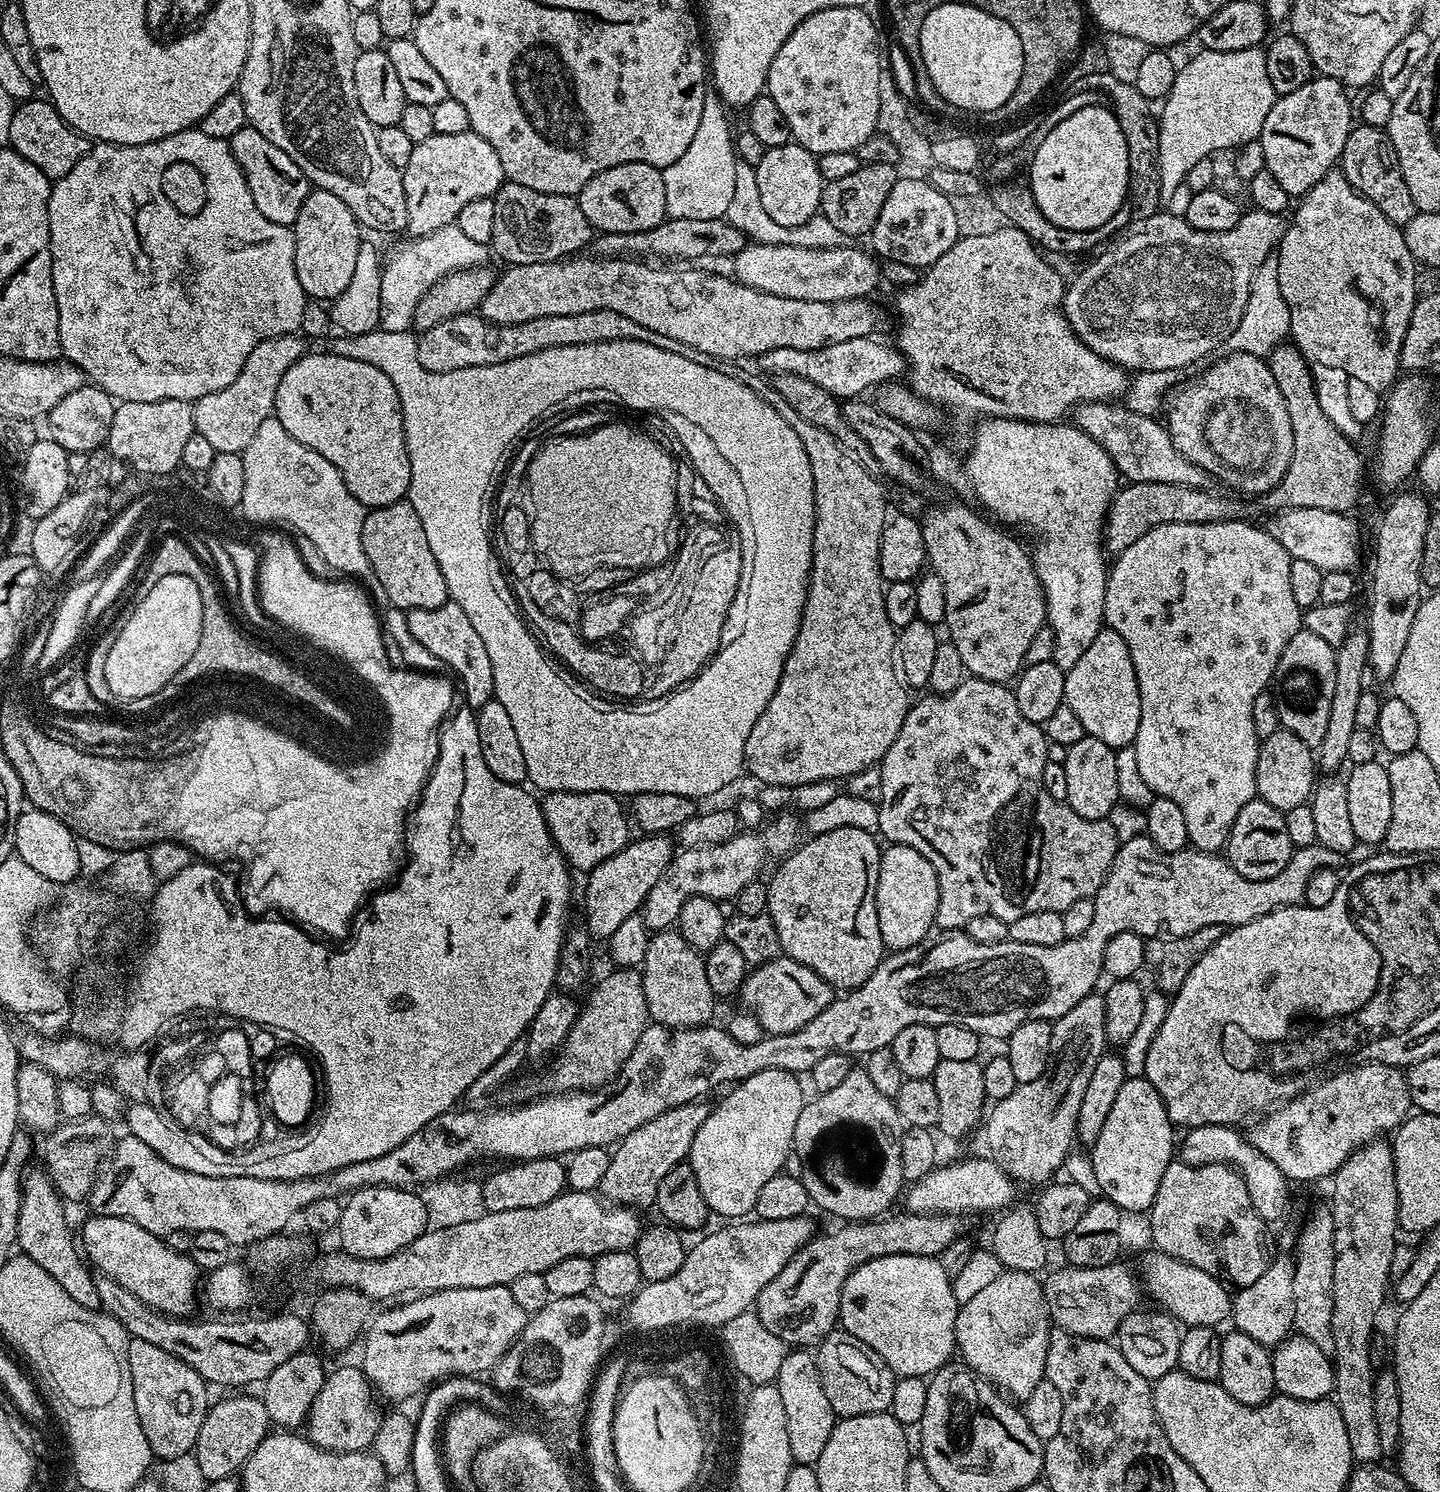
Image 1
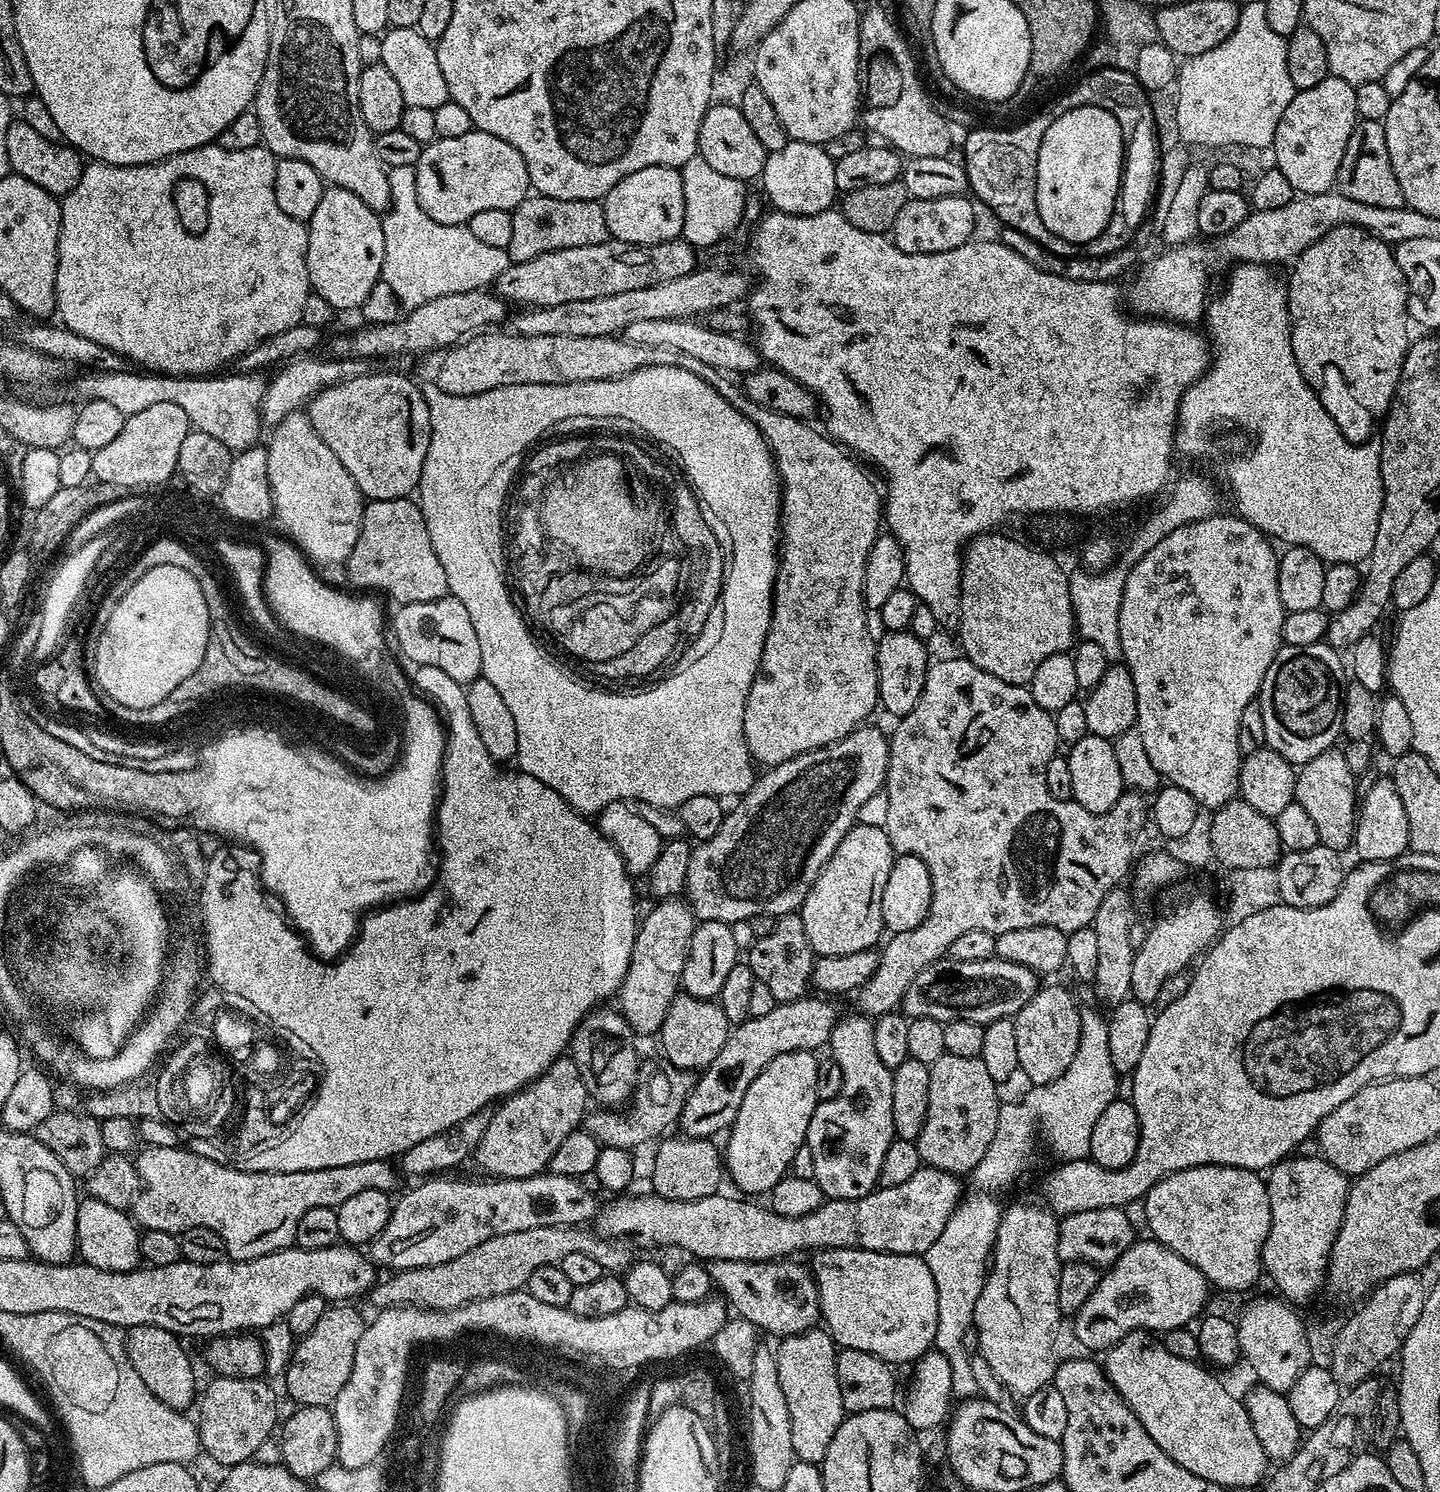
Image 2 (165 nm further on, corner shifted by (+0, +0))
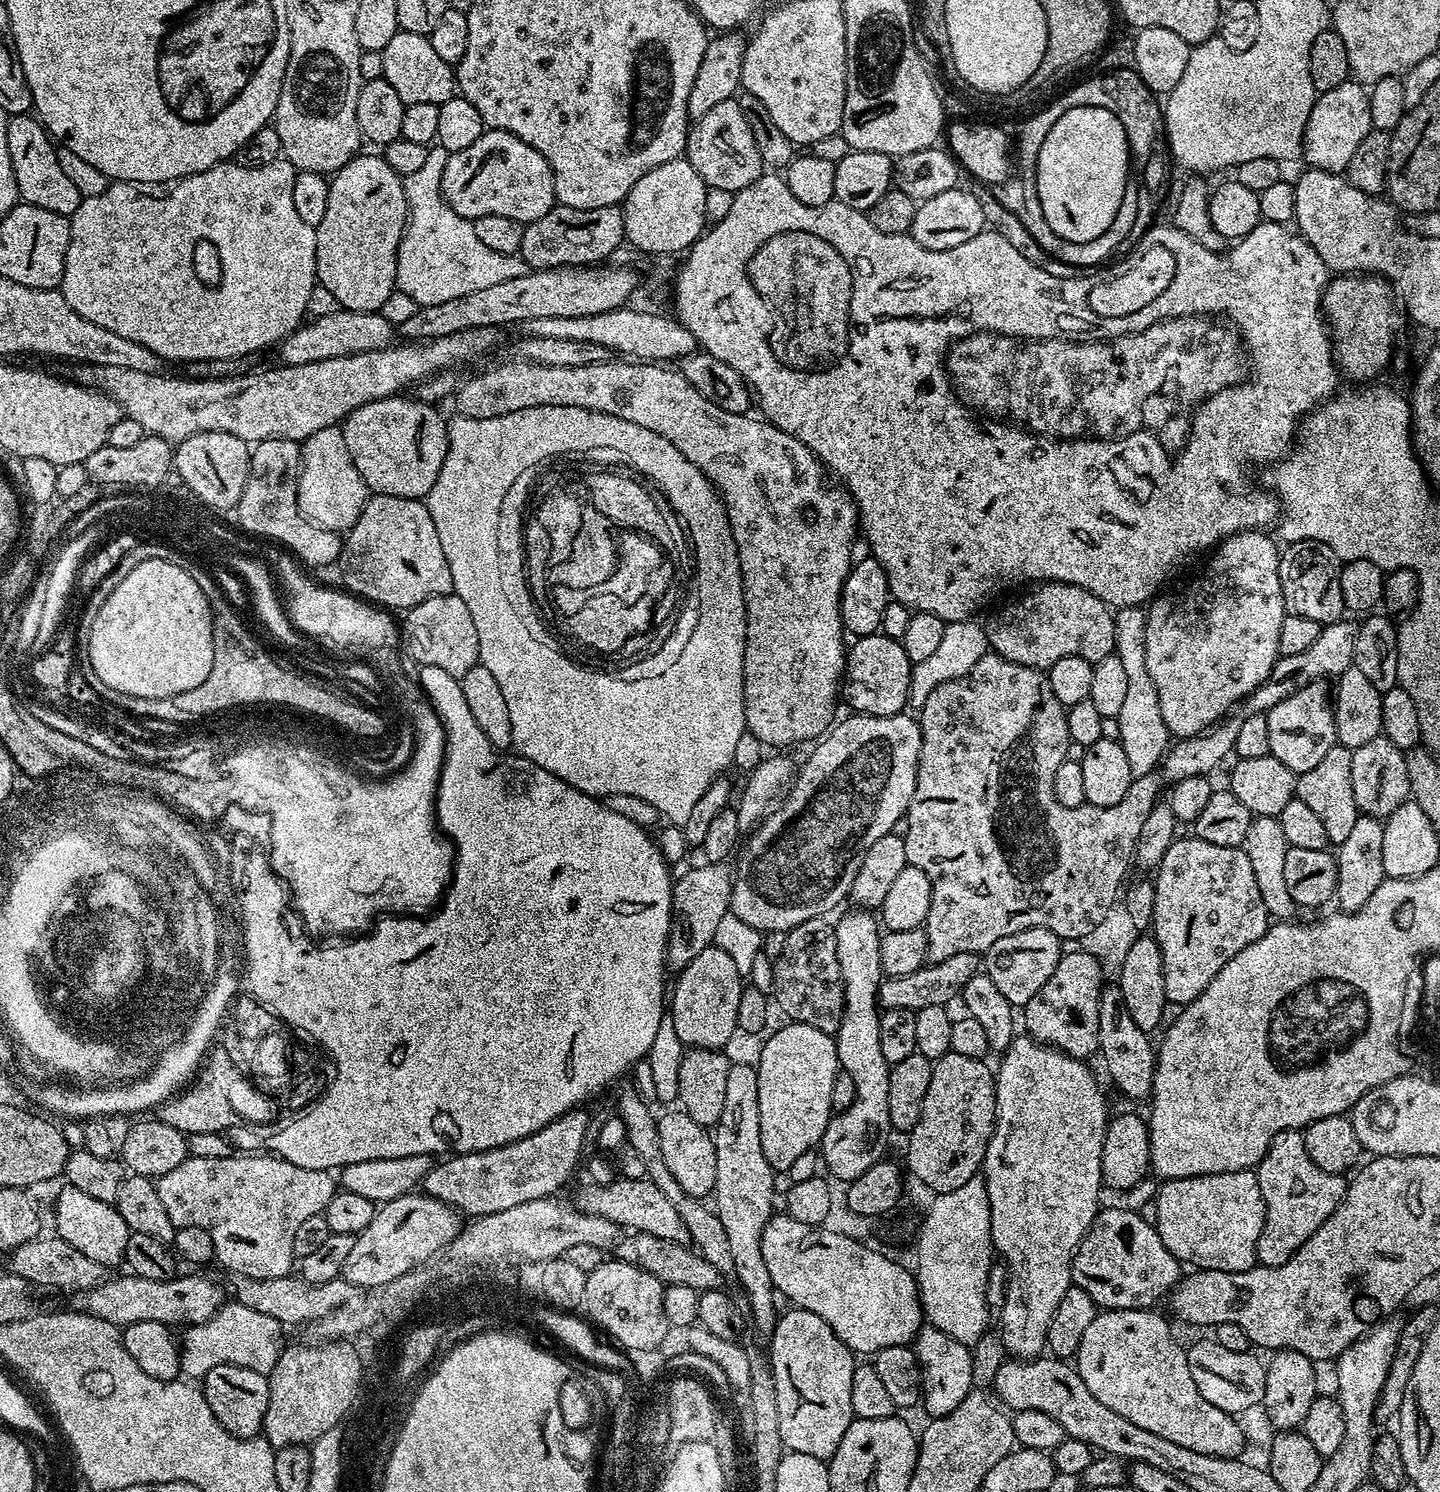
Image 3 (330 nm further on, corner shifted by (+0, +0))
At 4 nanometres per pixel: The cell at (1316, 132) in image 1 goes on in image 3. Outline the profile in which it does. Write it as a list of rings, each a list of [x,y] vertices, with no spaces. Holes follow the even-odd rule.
[[[1351,78],[1344,80],[1338,86],[1317,95],[1304,126],[1302,160],[1305,160],[1305,165],[1320,168],[1323,172],[1343,173],[1354,149],[1370,131],[1373,131],[1373,126],[1365,85]]]

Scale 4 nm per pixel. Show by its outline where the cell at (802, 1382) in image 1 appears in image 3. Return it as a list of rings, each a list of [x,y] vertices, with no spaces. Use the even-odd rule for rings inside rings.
[[[795,1306],[779,1317],[770,1333],[771,1368],[777,1394],[778,1427],[781,1442],[789,1452],[810,1454],[822,1461],[832,1459],[842,1434],[854,1419],[850,1406],[850,1382],[858,1360],[851,1350],[810,1310]]]

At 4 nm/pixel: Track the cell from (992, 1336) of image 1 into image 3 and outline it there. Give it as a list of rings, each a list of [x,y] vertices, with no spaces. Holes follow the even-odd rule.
[[[1027,1034],[1017,1035],[1008,1047],[1007,1052],[999,1057],[1000,1069],[995,1069],[996,1077],[996,1129],[990,1138],[990,1146],[984,1155],[982,1176],[987,1181],[989,1202],[992,1204],[992,1247],[997,1253],[1004,1255],[1009,1264],[1008,1289],[1004,1292],[1004,1305],[1000,1308],[1000,1330],[1007,1351],[1016,1358],[1036,1358],[1045,1351],[1048,1342],[1048,1327],[1054,1318],[1054,1310],[1058,1310],[1058,1302],[1062,1302],[1062,1294],[1066,1294],[1072,1283],[1072,1255],[1076,1247],[1082,1242],[1088,1227],[1094,1222],[1096,1213],[1102,1207],[1100,1192],[1102,1193],[1102,1142],[1106,1138],[1106,1130],[1110,1119],[1108,1104],[1104,1101],[1104,1092],[1096,1081],[1096,1076],[1083,1060],[1076,1060],[1059,1052],[1057,1048],[1049,1048],[1047,1044],[1039,1044]]]

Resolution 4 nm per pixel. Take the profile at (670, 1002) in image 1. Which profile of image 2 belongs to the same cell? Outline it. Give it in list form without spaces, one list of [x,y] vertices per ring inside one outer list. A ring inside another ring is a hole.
[[[677,994],[670,1010],[666,1010],[666,1018],[658,1033],[660,1048],[665,1056],[663,1059],[683,1072],[699,1074],[710,1066],[710,1062],[714,1062],[714,1058],[718,1058],[718,1054],[722,1054],[729,1031],[728,1019],[719,1003]]]

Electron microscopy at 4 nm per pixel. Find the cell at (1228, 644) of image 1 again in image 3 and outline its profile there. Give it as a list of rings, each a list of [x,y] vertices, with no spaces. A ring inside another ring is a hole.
[[[1260,530],[1251,532],[1235,532],[1220,541],[1215,548],[1211,549],[1208,561],[1204,564],[1204,569],[1189,582],[1185,588],[1180,588],[1177,592],[1165,591],[1157,595],[1155,599],[1147,605],[1144,612],[1144,650],[1146,652],[1146,670],[1149,678],[1153,682],[1153,688],[1158,696],[1158,706],[1161,710],[1162,722],[1168,727],[1169,733],[1173,737],[1183,738],[1186,736],[1199,736],[1205,730],[1217,723],[1225,714],[1231,713],[1232,708],[1241,703],[1244,697],[1250,695],[1254,689],[1264,683],[1265,678],[1271,674],[1272,667],[1276,665],[1280,656],[1278,650],[1278,626],[1282,626],[1285,618],[1284,603],[1278,586],[1278,548],[1272,545],[1272,540]]]

